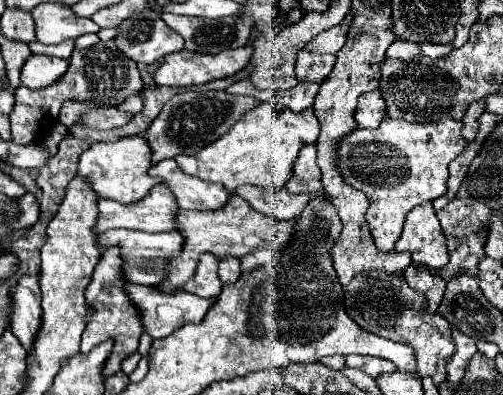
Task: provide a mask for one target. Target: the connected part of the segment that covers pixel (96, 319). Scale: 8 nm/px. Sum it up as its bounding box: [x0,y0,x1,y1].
[81,248,143,378]

